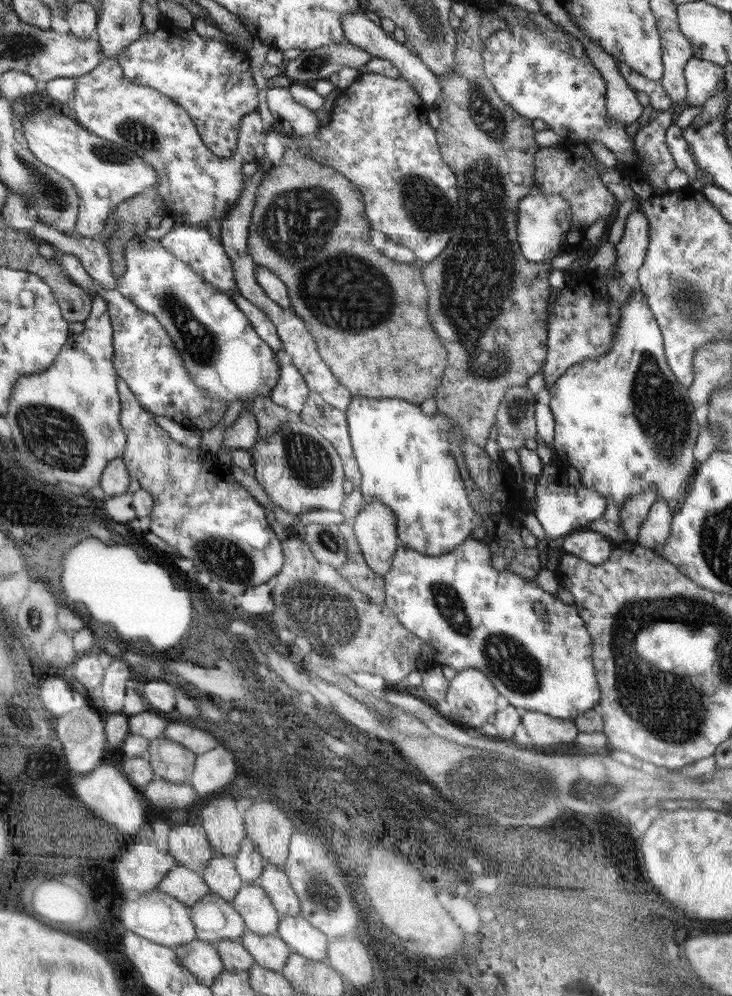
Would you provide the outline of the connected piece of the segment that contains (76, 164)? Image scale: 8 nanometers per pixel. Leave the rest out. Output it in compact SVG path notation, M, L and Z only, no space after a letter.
M51 104L35 113L28 113L22 120L18 138L39 161L72 181L81 196L78 226L74 234L96 239L105 230L108 216L115 211L116 206L145 188L157 187L157 172L137 154L95 136L84 129L79 121L64 115L58 106L52 106L56 105Z

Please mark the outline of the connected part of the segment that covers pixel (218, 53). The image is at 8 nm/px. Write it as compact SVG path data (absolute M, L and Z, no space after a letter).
M168 16L161 18L161 26L155 32L143 30L138 40L124 48L118 56L119 64L124 68L124 77L132 84L154 88L170 100L180 105L195 121L204 145L216 156L230 158L237 150L241 120L258 108L258 88L252 80L252 69L246 53L233 48L228 42L216 37L202 37L192 29L176 26Z

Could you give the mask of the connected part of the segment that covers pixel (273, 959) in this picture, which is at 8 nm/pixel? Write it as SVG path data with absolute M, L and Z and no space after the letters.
M248 930L241 941L255 962L272 972L281 973L289 962L292 950L277 933L260 936Z

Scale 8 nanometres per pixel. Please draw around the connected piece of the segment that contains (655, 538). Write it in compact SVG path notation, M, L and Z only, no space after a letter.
M658 499L640 525L636 544L646 549L656 549L660 545L666 545L671 535L673 515L674 512L670 510L667 502Z

